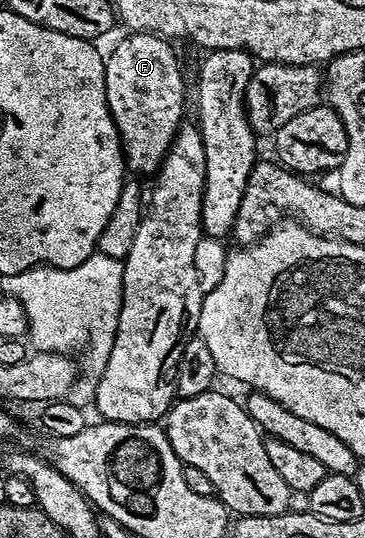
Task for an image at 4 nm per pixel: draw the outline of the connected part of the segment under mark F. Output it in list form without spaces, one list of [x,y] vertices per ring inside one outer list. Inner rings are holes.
[[[131,32],[105,60],[105,94],[119,127],[128,169],[154,174],[185,120],[185,81],[172,41],[152,32]]]

